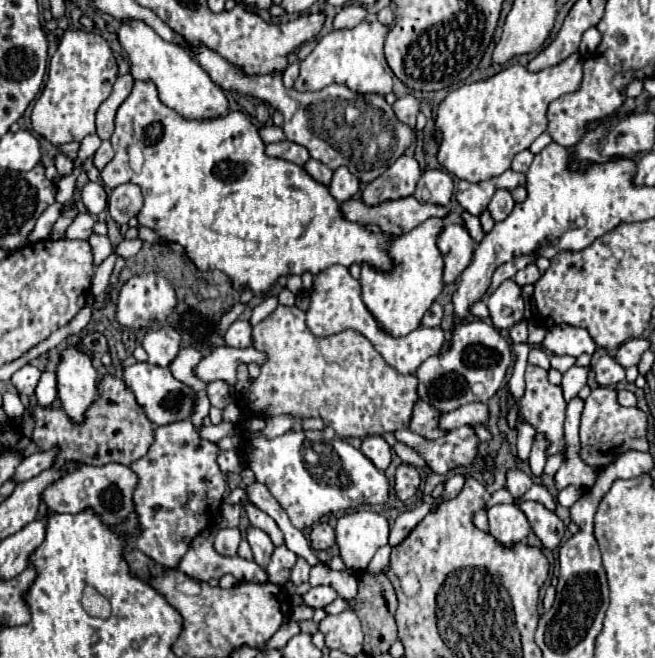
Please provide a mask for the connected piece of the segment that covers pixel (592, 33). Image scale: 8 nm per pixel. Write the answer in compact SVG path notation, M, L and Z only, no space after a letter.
M586 30L582 34L582 42L580 42L580 56L584 56L584 52L594 52L596 50L596 44L600 44L600 32L596 30Z

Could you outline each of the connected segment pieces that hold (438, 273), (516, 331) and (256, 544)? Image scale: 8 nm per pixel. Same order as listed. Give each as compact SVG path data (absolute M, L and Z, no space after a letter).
M428 218L414 230L402 236L392 236L388 244L388 256L392 260L390 270L380 272L366 262L362 262L360 266L364 304L376 316L380 326L394 336L406 336L408 332L418 328L424 312L432 306L432 302L440 296L444 288L444 282L442 282L444 260L436 246L436 238L442 230L442 224L444 224L444 218Z
M520 320L510 328L510 338L512 338L512 342L526 342L526 338L528 338L526 320Z
M250 528L246 540L250 542L250 548L252 548L252 552L254 552L254 562L264 568L264 566L268 564L270 556L272 556L272 552L274 552L272 540L268 538L268 534L264 534L264 532L258 530L258 528Z

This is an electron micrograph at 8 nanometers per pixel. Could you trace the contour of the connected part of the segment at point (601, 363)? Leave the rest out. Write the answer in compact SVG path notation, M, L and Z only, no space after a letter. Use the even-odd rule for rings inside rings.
M610 354L602 356L594 364L594 372L596 372L596 380L600 386L616 386L618 382L622 382L626 378L626 370Z

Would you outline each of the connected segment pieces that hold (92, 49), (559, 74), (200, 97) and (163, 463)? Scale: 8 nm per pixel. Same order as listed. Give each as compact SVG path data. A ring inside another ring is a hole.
M66 26L54 56L50 58L48 82L32 108L32 128L54 146L72 140L82 140L84 136L94 134L94 114L98 106L110 96L116 76L116 58L112 56L108 42L100 34L86 30L70 30Z
M572 54L564 62L540 72L530 72L526 66L514 64L492 78L452 90L436 110L436 160L446 172L468 182L500 176L510 168L512 158L526 150L546 130L548 104L564 92L576 92L582 74L582 58Z
M140 20L122 22L118 30L122 48L130 58L130 74L136 80L152 80L158 88L160 100L186 120L212 120L228 114L228 100L220 86L190 58L190 54L174 42L166 42L152 28Z
M182 420L168 426L158 426L154 430L154 442L148 454L144 454L140 460L130 464L132 472L138 476L138 484L134 488L134 504L136 504L136 512L142 526L142 532L136 538L136 548L148 554L150 558L154 558L156 562L164 564L166 568L176 568L180 558L186 554L192 538L198 532L202 532L206 526L212 526L218 516L218 508L226 492L226 478L216 462L218 454L220 454L220 448L216 444L212 444L210 440L204 440L194 430L190 420Z

